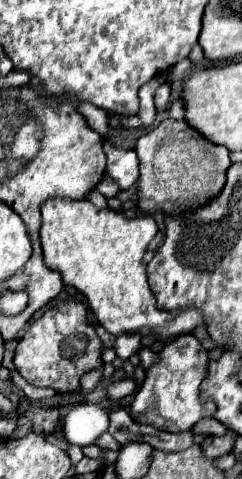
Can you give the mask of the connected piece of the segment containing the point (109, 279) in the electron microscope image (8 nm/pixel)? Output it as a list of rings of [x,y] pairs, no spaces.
[[[46,200],[42,204],[42,226],[40,242],[44,252],[44,262],[48,268],[62,274],[66,286],[74,286],[82,292],[98,318],[98,322],[114,336],[120,334],[140,334],[142,328],[148,328],[158,340],[168,340],[174,336],[192,334],[194,328],[204,324],[204,312],[198,308],[188,308],[182,312],[164,312],[156,308],[154,294],[148,284],[148,266],[144,264],[144,254],[152,238],[156,236],[156,222],[150,216],[138,216],[128,220],[122,212],[104,208],[98,210],[90,200]]]

